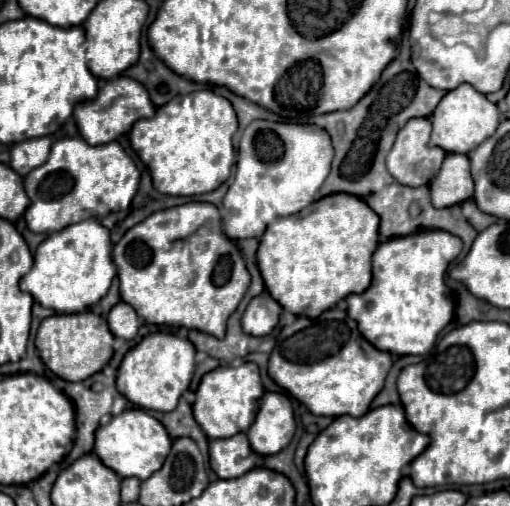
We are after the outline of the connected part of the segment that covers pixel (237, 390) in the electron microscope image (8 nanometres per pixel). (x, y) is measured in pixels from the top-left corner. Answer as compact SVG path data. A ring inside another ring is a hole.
M244 362L238 368L218 366L202 378L196 390L196 402L192 406L194 418L208 438L230 438L230 434L250 428L250 422L254 422L254 414L258 412L258 398L262 398L262 394L264 386L254 362Z

